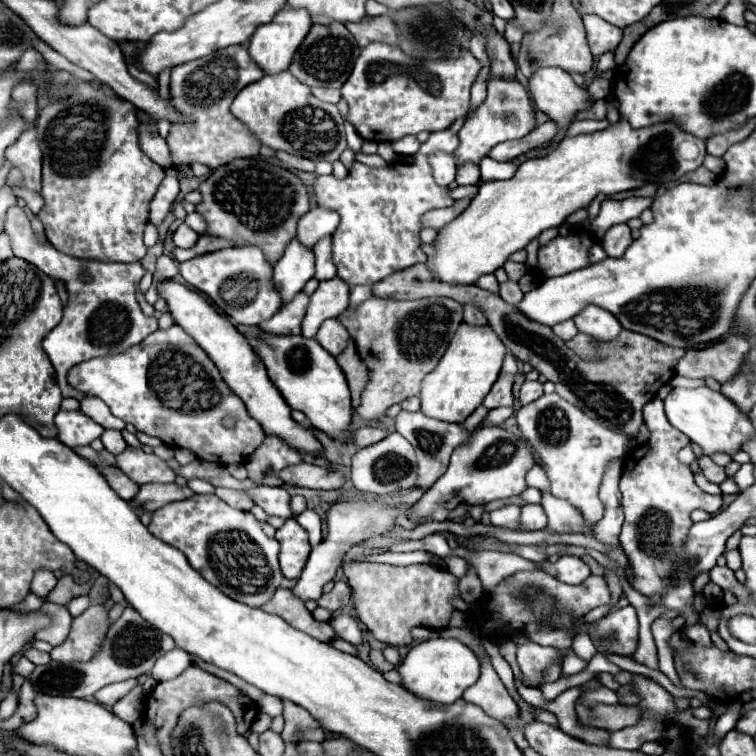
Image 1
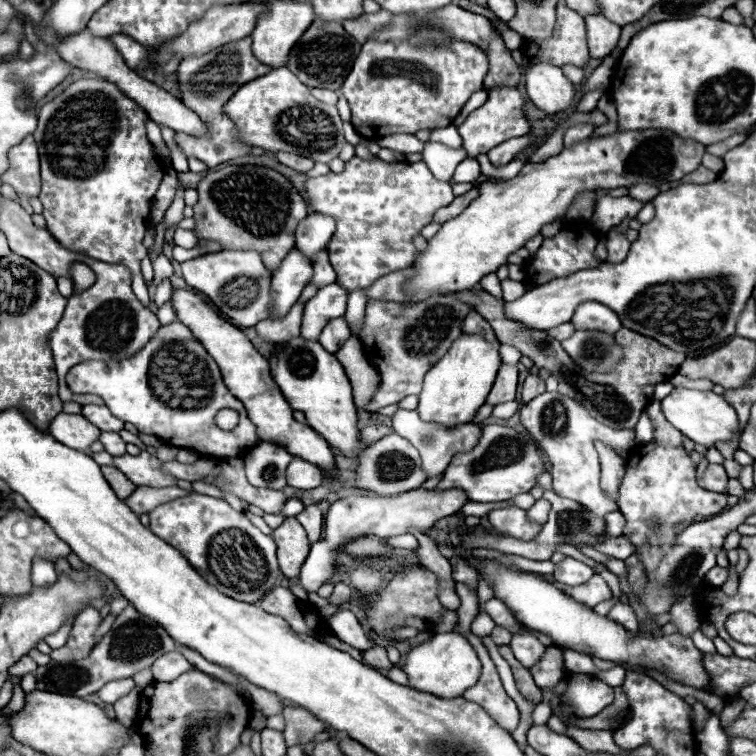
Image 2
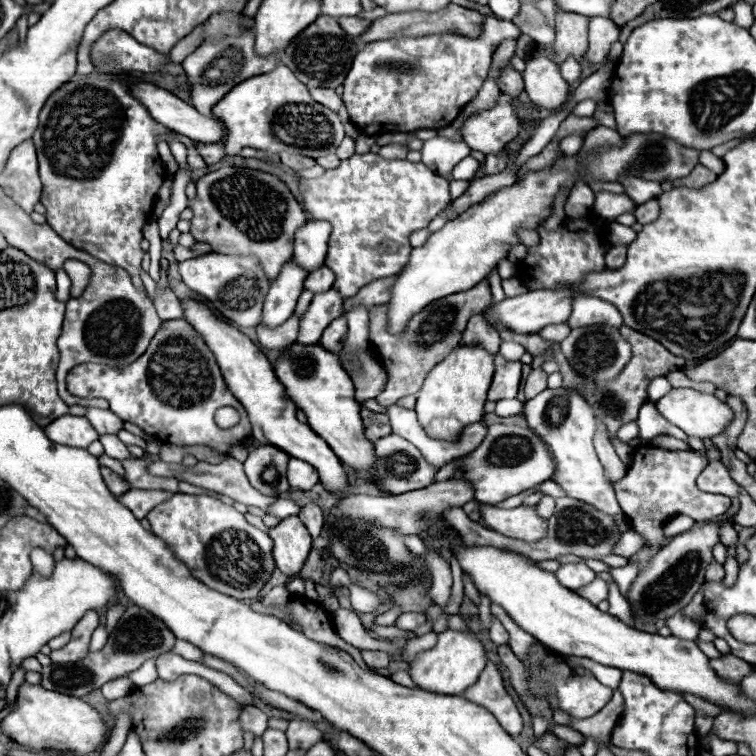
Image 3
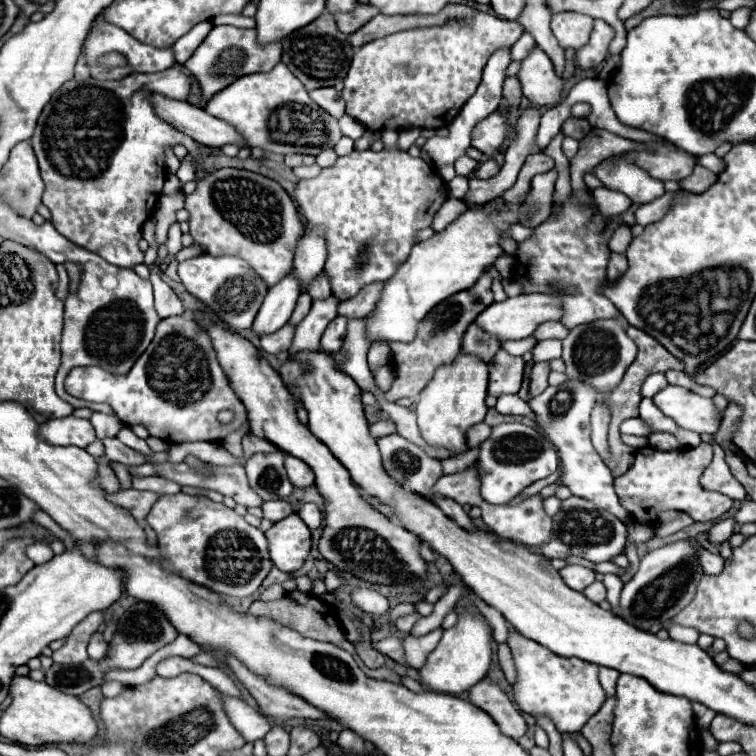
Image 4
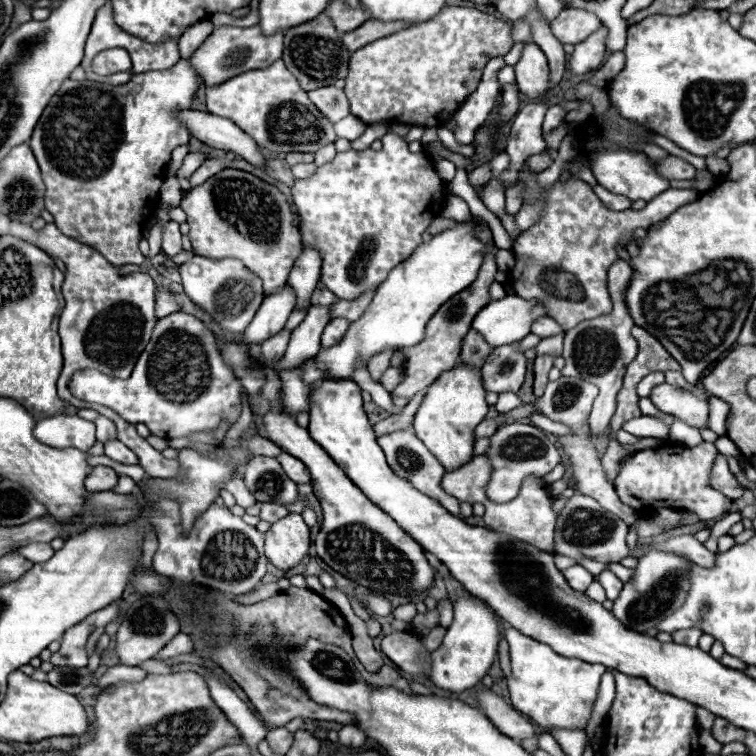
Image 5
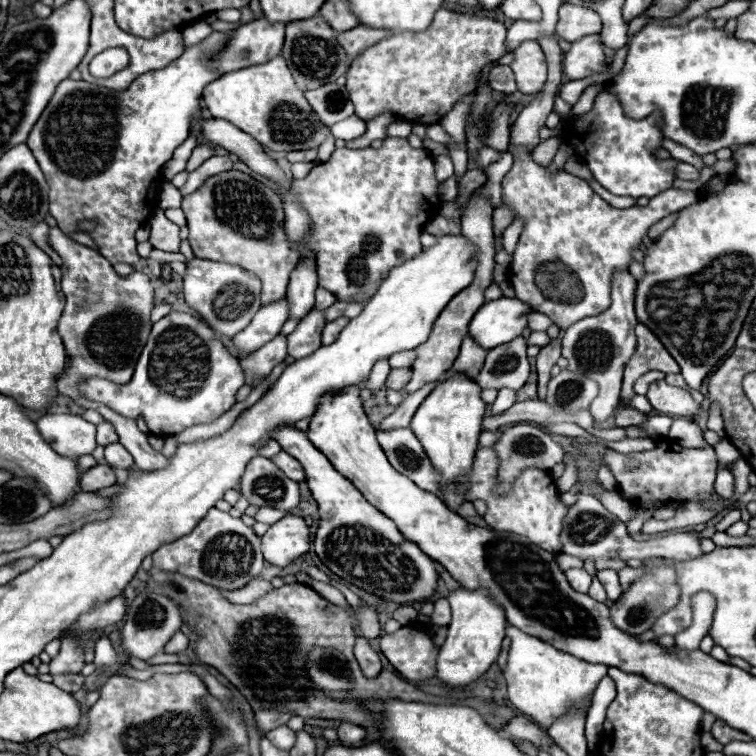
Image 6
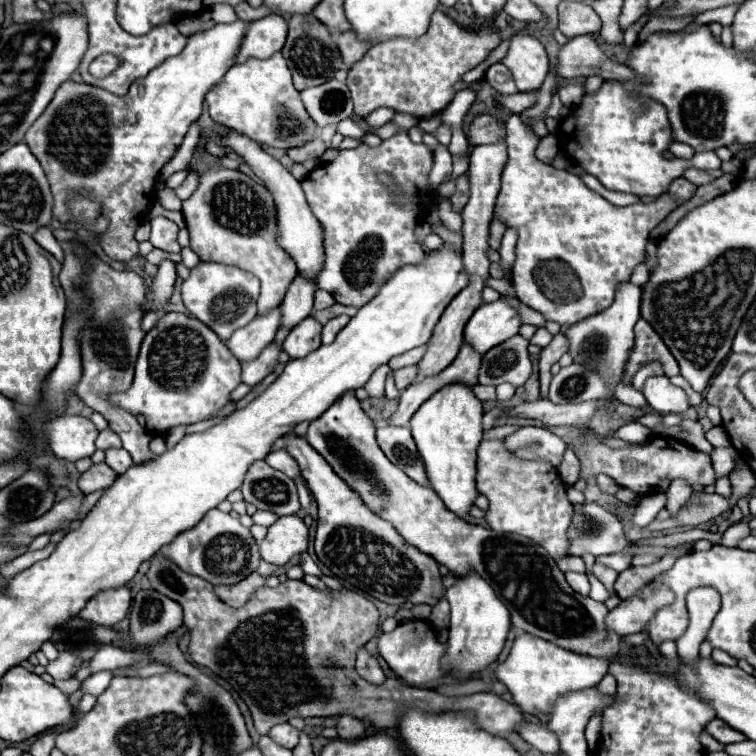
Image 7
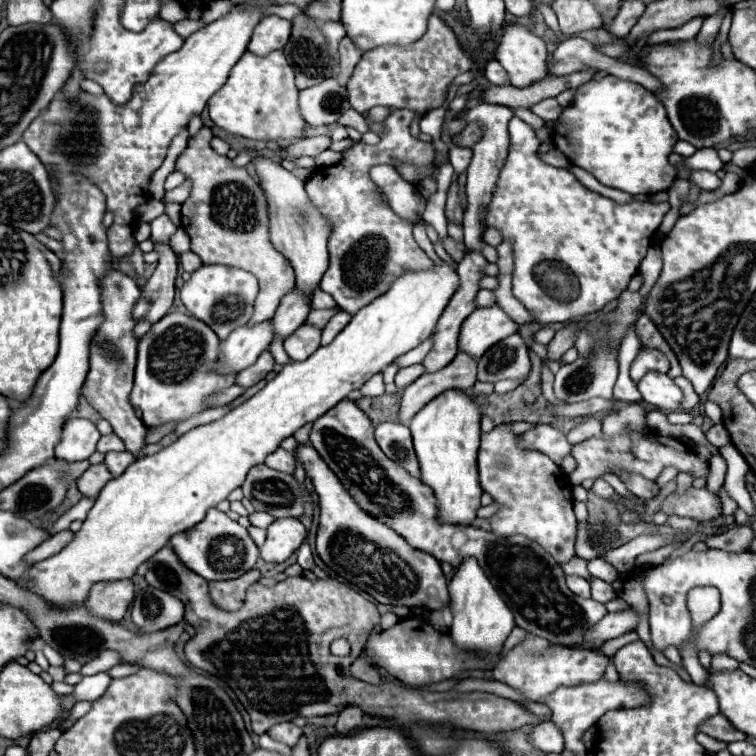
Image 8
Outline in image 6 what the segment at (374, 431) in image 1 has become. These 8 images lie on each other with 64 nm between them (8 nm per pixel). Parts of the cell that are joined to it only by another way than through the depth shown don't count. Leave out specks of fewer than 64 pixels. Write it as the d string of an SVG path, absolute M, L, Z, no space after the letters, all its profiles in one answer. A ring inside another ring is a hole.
M430 382L430 384L422 386L420 390L416 390L416 392L408 394L408 396L406 396L406 400L396 408L396 412L394 412L394 414L390 414L390 416L386 416L386 418L380 422L378 430L408 428L408 426L410 426L410 422L412 422L414 412L416 412L416 410L418 410L418 406L424 402L424 398L434 390L434 386L436 386L436 384L438 384L438 382Z

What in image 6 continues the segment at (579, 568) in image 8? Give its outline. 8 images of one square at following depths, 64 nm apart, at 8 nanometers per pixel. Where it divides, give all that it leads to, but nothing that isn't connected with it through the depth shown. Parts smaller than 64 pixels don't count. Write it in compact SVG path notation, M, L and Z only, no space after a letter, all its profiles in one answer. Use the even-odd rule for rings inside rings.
M558 554L558 556L556 556L556 562L558 562L560 570L580 568L580 566L582 566L582 560L580 560L580 558L576 558L576 556L568 556L568 554Z

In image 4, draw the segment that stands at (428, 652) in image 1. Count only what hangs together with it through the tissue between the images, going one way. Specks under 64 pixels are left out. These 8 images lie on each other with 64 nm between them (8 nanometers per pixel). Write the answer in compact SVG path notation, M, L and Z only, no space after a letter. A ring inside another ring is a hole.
M458 610L458 624L454 628L444 630L440 644L428 654L422 668L418 668L420 682L430 686L432 690L446 692L446 694L460 694L466 692L470 686L480 682L490 668L492 656L492 628L484 620L484 616L474 614L470 610Z

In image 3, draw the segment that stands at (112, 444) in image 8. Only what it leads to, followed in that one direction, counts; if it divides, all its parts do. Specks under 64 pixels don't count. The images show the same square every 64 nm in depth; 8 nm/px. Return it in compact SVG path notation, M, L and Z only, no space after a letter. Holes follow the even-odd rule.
M86 408L86 418L98 430L98 434L118 434L124 424L116 414L100 408Z

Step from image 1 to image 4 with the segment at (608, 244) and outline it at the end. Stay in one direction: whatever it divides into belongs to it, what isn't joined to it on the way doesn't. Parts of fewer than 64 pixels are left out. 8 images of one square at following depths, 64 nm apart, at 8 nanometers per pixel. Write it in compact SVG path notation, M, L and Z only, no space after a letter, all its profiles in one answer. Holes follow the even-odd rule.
M612 252L610 254L610 260L608 260L608 280L616 280L618 276L624 274L624 270L628 270L626 256Z

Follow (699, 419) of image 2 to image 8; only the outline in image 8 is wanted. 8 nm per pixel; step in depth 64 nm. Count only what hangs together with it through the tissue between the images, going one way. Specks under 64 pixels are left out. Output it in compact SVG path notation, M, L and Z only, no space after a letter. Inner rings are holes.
M648 372L640 382L638 382L638 390L642 394L642 400L662 412L674 412L674 410L682 410L682 400L684 394L682 390L672 382L672 378L668 378L666 374L658 374L658 372Z

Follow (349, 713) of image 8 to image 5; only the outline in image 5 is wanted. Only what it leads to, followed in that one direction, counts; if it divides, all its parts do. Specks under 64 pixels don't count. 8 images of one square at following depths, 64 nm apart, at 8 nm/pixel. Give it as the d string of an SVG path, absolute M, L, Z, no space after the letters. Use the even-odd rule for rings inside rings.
M344 726L340 732L340 744L342 746L350 746L350 748L360 748L366 740L366 736L356 728L356 726Z

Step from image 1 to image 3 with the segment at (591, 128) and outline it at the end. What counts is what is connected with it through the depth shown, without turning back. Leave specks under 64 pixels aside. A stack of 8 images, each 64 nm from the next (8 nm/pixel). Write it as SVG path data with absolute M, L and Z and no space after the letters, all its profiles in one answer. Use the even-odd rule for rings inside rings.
M572 134L572 136L562 138L562 142L560 142L560 150L568 150L568 154L576 154L576 152L582 148L584 136L586 136L586 134Z

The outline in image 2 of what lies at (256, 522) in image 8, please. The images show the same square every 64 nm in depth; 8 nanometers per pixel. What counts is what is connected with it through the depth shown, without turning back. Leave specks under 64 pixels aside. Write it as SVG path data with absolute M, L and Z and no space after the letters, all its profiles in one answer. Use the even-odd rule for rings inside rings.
M290 498L284 508L282 508L282 516L298 516L304 510L304 504L300 498Z

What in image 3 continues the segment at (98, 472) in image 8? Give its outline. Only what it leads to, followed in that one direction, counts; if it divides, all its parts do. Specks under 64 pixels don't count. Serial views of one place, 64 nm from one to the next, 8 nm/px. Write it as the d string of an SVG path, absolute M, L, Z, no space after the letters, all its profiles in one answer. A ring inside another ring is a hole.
M102 466L100 470L102 470L102 476L104 476L104 482L108 484L108 488L112 490L112 494L114 494L114 496L124 494L124 490L128 490L128 488L130 488L130 486L128 486L128 482L126 482L122 476L118 476L116 472L112 472L110 468Z

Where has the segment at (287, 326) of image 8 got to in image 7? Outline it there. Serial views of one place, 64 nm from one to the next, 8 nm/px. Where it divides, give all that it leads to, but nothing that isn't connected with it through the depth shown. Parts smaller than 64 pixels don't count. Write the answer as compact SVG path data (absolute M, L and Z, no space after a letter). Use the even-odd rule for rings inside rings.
M296 274L292 286L288 288L282 300L282 326L292 328L312 314L314 292L316 292L316 282L304 278L302 274ZM280 306L276 310L268 310L268 314L256 316L248 326L236 330L228 338L226 346L240 362L254 360L260 354L260 350L264 350L274 340L278 328L280 328Z

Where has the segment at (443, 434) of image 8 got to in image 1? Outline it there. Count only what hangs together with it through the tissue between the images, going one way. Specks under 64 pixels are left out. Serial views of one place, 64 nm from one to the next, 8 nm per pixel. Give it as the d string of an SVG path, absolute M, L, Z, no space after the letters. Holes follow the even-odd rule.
M462 322L438 366L422 380L422 412L444 422L464 422L482 404L496 382L506 352L506 346L496 338L496 332L490 326L468 326Z

